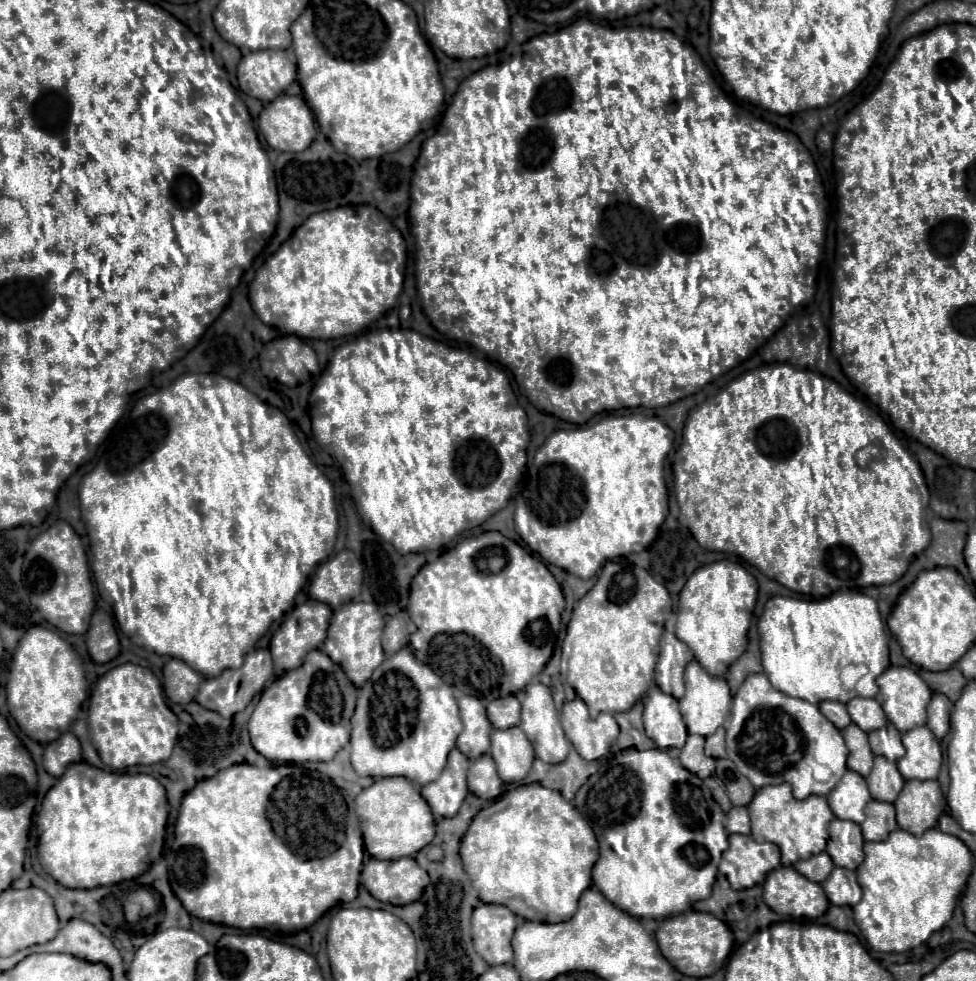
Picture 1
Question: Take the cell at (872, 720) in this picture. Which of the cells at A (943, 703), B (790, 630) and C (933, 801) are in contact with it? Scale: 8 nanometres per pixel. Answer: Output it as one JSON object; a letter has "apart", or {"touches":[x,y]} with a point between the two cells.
{"A":"apart","B":{"touches":[859,696]},"C":"apart"}

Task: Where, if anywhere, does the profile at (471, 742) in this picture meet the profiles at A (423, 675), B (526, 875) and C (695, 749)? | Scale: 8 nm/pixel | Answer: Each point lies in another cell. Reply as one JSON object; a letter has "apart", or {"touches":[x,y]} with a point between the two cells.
{"A":{"touches":[462,726]},"B":"apart","C":"apart"}

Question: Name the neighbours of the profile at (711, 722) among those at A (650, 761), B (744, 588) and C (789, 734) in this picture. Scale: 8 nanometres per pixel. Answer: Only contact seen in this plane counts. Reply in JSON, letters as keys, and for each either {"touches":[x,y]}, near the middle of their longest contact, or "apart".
{"A":"apart","B":{"touches":[706,669]},"C":{"touches":[730,710]}}

